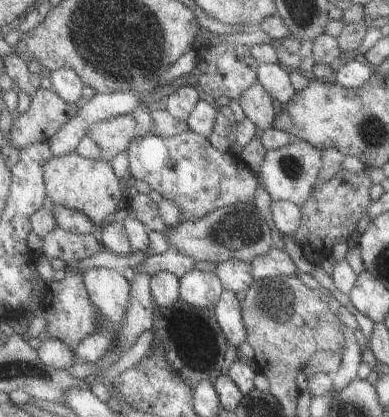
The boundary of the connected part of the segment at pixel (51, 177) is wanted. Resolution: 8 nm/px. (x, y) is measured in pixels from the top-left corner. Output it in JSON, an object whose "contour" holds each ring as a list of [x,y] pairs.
{"contour":[[[77,152],[49,158],[44,167],[44,183],[47,184],[48,201],[83,212],[97,227],[100,227],[107,216],[111,216],[125,206],[128,199],[109,162],[81,158]]]}

